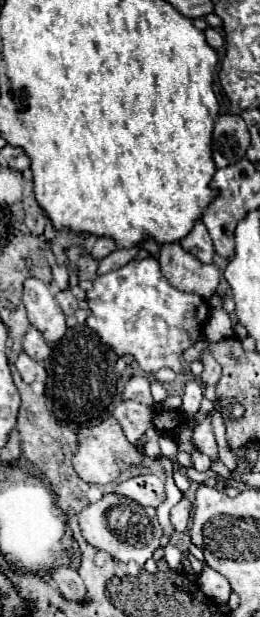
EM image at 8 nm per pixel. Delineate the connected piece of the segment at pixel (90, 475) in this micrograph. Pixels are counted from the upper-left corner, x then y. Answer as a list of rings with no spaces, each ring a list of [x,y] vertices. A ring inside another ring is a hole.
[[[105,418],[95,426],[81,426],[79,430],[79,448],[73,456],[75,472],[89,484],[111,484],[119,478],[119,466],[117,462],[125,462],[129,466],[141,464],[141,452],[127,442],[121,426],[113,418]]]

